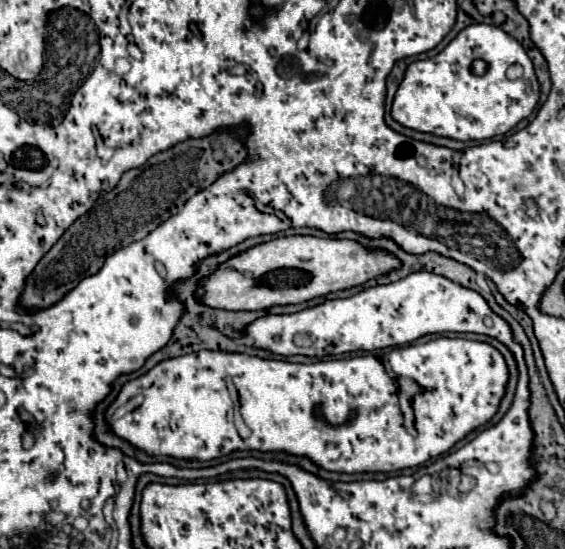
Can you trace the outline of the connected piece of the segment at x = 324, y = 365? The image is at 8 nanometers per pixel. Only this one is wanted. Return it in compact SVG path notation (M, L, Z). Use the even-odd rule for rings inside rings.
M440 337L428 343L397 347L380 357L368 353L352 359L308 364L258 359L237 352L202 350L160 361L148 373L126 382L108 407L106 415L113 414L131 398L142 394L142 405L132 409L132 413L126 413L128 417L124 415L110 421L108 429L146 455L212 461L230 455L232 451L286 451L308 457L314 465L326 471L390 473L418 467L440 453L450 451L462 437L490 421L498 411L506 381L508 367L494 347L460 337ZM384 367L392 367L400 377L412 377L422 387L422 393L412 399L418 437L410 437L402 427L396 383L388 381Z

